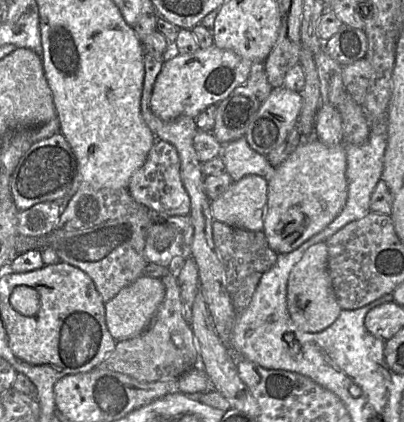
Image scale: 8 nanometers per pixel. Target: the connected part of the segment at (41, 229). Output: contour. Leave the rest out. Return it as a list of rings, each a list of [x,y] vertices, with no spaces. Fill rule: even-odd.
[[[56,201],[35,204],[19,212],[18,234],[28,237],[45,236],[56,229],[60,215],[60,207]]]

